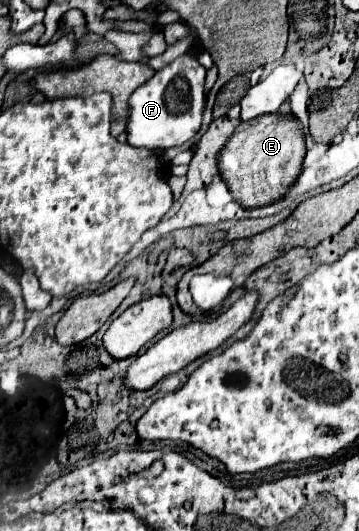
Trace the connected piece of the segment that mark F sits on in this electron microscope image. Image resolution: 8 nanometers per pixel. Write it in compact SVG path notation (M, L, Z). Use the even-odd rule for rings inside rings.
M175 58L163 70L155 72L151 80L139 86L127 108L127 142L139 148L149 148L161 152L171 146L181 146L189 142L201 128L201 118L205 110L205 68L195 58Z

